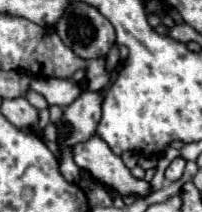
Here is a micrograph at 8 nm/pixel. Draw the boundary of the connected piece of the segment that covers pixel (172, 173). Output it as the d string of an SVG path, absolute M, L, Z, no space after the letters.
M181 158L173 160L173 162L169 164L169 168L165 170L165 178L167 178L167 180L171 180L171 182L179 180L179 178L181 178L181 174L183 174L183 168L185 168L185 160L181 160Z

